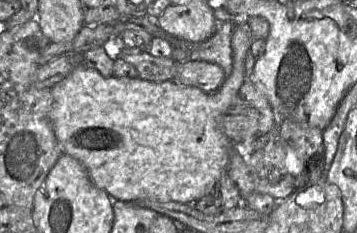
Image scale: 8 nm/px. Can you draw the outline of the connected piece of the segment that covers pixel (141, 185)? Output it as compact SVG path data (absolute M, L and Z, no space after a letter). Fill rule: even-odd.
M238 21L234 27L231 39L233 58L232 72L215 94L205 93L197 87L183 85L176 80L150 82L140 78L115 77L114 75L111 77L104 77L96 69L90 68L84 63L77 65L67 77L51 88L53 104L50 112L50 120L62 152L76 158L85 166L91 181L96 187L122 201L156 199L159 201L191 203L212 193L216 183L227 173L230 152L233 146L232 141L218 127L218 117L234 104L240 87L247 79L245 74L245 60L250 51L253 39L254 37L247 22Z

